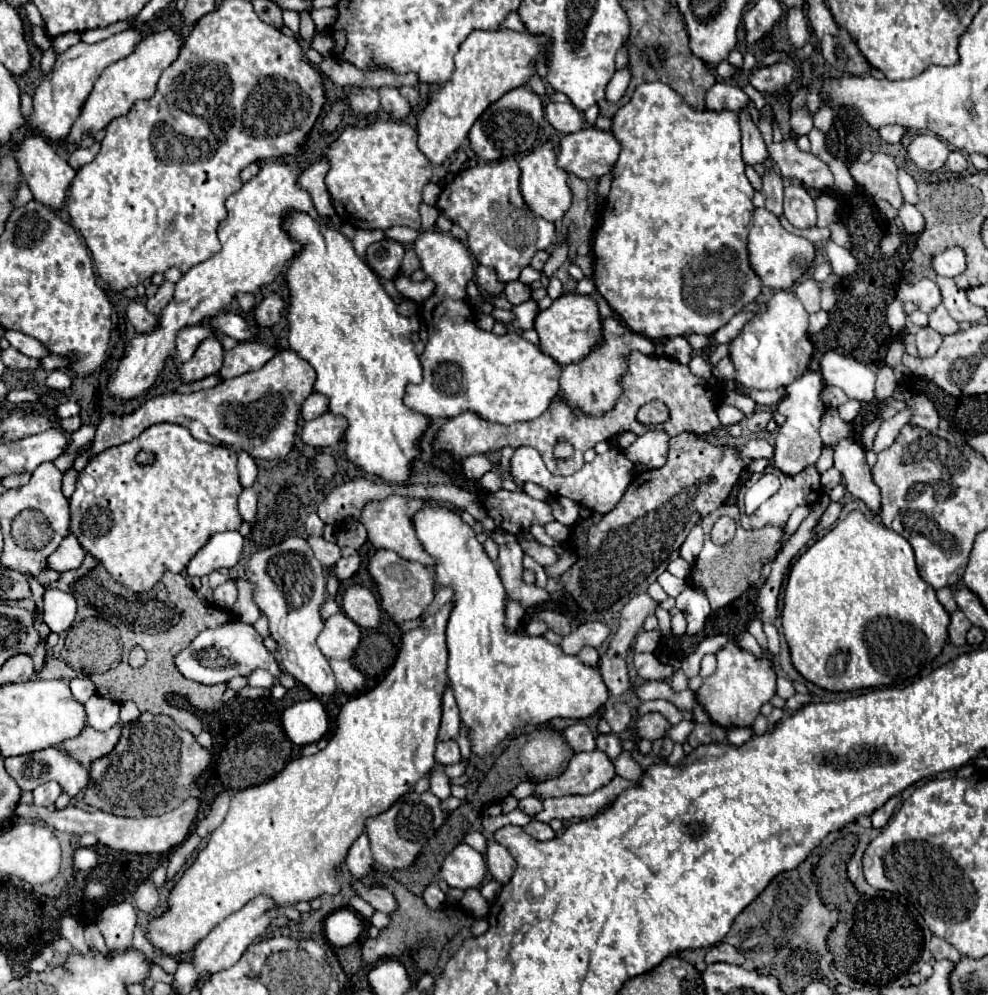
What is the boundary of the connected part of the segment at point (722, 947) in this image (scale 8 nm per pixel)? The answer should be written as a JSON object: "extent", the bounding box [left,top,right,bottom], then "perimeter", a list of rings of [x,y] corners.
{"extent":[705,944,745,966],"perimeter":[[[715,944],[711,946],[711,950],[705,956],[707,964],[715,964],[715,962],[727,962],[727,964],[737,964],[743,966],[745,964],[745,956],[733,948],[731,944]]]}

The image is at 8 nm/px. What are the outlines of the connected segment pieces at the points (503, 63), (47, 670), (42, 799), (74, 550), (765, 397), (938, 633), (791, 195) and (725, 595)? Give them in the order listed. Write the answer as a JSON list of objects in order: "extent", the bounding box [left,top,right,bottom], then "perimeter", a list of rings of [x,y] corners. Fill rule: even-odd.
[{"extent":[417,30,547,166],"perimeter":[[[473,30],[455,54],[455,70],[443,84],[433,84],[427,106],[417,116],[419,150],[433,166],[441,166],[467,138],[475,120],[483,110],[497,102],[513,88],[525,86],[529,76],[535,74],[535,62],[547,58],[543,52],[545,38],[521,34],[513,30]]]},{"extent":[37,633,77,680],"perimeter":[[[65,633],[60,635],[59,641],[53,648],[53,654],[45,660],[45,666],[37,672],[37,678],[55,678],[55,680],[71,680],[77,676],[77,672],[71,666],[65,666],[61,659],[61,650],[65,645]]]},{"extent":[33,780,61,806],"perimeter":[[[49,780],[33,790],[35,806],[49,806],[59,798],[59,794],[61,794],[61,786],[55,780]]]},{"extent":[45,532,85,572],"perimeter":[[[69,532],[65,540],[59,544],[59,548],[47,558],[45,564],[57,572],[77,570],[83,564],[83,558],[85,558],[85,550],[81,548],[79,540]]]},{"extent":[749,388,785,408],"perimeter":[[[777,388],[777,390],[749,390],[751,398],[765,408],[773,408],[781,402],[781,398],[785,398],[785,388]]]},{"extent":[781,510,949,692],"perimeter":[[[859,510],[847,514],[845,520],[837,522],[831,532],[827,532],[813,546],[809,546],[807,552],[793,564],[793,568],[789,572],[785,596],[783,596],[781,622],[783,622],[785,640],[789,644],[791,660],[793,660],[793,666],[797,668],[797,672],[805,680],[813,682],[815,686],[825,688],[825,690],[831,690],[831,692],[849,692],[849,690],[875,688],[875,686],[897,686],[897,684],[903,684],[907,680],[913,680],[913,678],[919,676],[919,672],[927,664],[931,664],[943,652],[943,646],[947,644],[947,638],[949,638],[949,632],[947,632],[947,628],[949,628],[949,612],[937,600],[935,588],[921,580],[919,570],[917,570],[917,564],[915,564],[915,554],[913,554],[911,544],[901,534],[897,534],[895,530],[885,528],[881,522],[875,524],[875,522],[867,520],[863,516],[863,512],[859,512]]]},{"extent":[783,182,817,230],"perimeter":[[[791,182],[785,186],[783,212],[795,228],[805,230],[805,228],[817,226],[815,200],[811,198],[811,194],[807,192],[807,188],[801,182]]]},{"extent":[691,504,783,610],"perimeter":[[[723,504],[713,514],[707,514],[701,520],[701,526],[705,530],[705,544],[703,544],[703,550],[699,552],[699,556],[697,556],[697,560],[691,568],[691,578],[693,578],[695,584],[699,584],[707,590],[707,598],[711,602],[711,608],[719,610],[719,608],[727,606],[729,602],[733,602],[735,598],[739,598],[749,586],[753,586],[757,582],[759,570],[765,564],[765,560],[769,556],[775,556],[775,552],[779,550],[779,538],[783,534],[783,528],[767,526],[763,530],[743,530],[741,524],[739,524],[737,506],[731,506],[731,504]],[[721,516],[729,516],[729,518],[733,516],[737,520],[737,534],[731,542],[727,542],[723,546],[717,546],[709,540],[709,532]]]}]

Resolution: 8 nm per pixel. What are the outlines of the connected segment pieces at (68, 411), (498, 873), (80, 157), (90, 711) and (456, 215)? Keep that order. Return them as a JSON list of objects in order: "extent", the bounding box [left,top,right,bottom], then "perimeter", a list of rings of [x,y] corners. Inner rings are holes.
[{"extent":[51,400,79,418],"perimeter":[[[65,400],[63,404],[59,404],[59,408],[55,408],[55,410],[51,410],[51,412],[53,412],[53,416],[57,416],[57,418],[77,416],[77,414],[79,414],[79,404],[77,404],[77,402],[69,402],[69,400]]]},{"extent":[487,840,515,884],"perimeter":[[[491,840],[487,844],[487,868],[491,872],[491,876],[499,882],[499,884],[507,884],[509,878],[513,876],[513,870],[515,870],[515,860],[513,856],[509,854],[509,850],[505,846],[501,846],[499,842]]]},{"extent":[69,144,99,170],"perimeter":[[[93,144],[93,146],[89,146],[89,148],[77,148],[77,150],[71,154],[69,164],[71,164],[75,170],[79,170],[81,166],[89,164],[89,162],[97,156],[97,152],[99,152],[99,144]]]},{"extent":[85,696,119,730],"perimeter":[[[91,696],[85,704],[87,724],[95,730],[107,730],[119,722],[119,704],[101,696]]]},{"extent":[437,158,555,284],"perimeter":[[[515,158],[492,161],[457,172],[437,200],[437,210],[467,232],[467,246],[479,264],[495,268],[503,284],[519,278],[537,250],[555,242],[553,222],[535,216],[519,194],[519,166]]]}]

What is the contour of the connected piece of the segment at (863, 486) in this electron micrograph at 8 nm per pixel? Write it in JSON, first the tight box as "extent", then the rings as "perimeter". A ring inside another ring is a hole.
{"extent":[833,436,879,514],"perimeter":[[[853,436],[841,438],[833,444],[835,452],[835,468],[843,474],[845,488],[859,500],[863,500],[869,510],[875,514],[879,512],[879,490],[871,480],[869,466],[865,462],[865,450],[861,448],[859,442],[855,442]]]}

